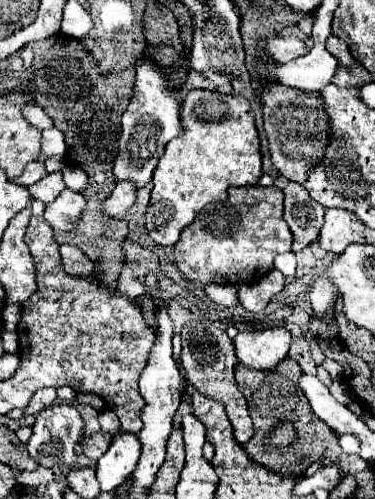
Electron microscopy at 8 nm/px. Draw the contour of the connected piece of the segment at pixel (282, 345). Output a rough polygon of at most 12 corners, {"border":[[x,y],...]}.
{"border":[[284,327],[240,331],[242,365],[272,371],[290,349]]}

